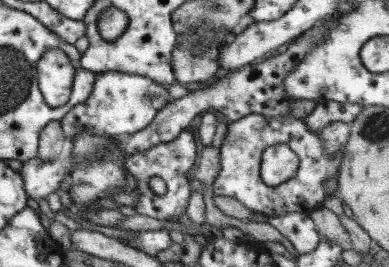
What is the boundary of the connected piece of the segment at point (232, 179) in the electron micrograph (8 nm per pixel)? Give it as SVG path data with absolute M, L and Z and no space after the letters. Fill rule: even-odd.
M245 115L227 125L227 133L223 143L219 145L219 173L213 181L213 195L233 197L251 209L257 215L267 219L275 219L287 213L309 213L311 209L321 207L327 197L325 183L335 181L339 177L339 167L343 159L345 145L339 145L335 153L327 151L323 137L317 131L311 131L303 119L293 119L291 115L283 117L265 117L265 115ZM285 143L299 157L299 169L295 177L287 179L277 187L269 187L261 181L259 165L261 165L261 149L267 145Z

